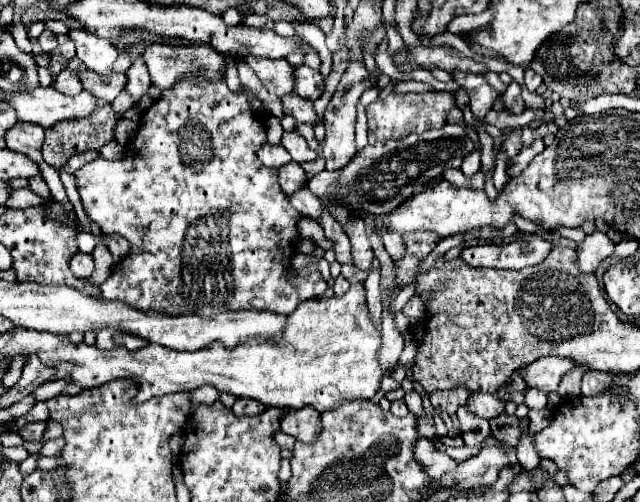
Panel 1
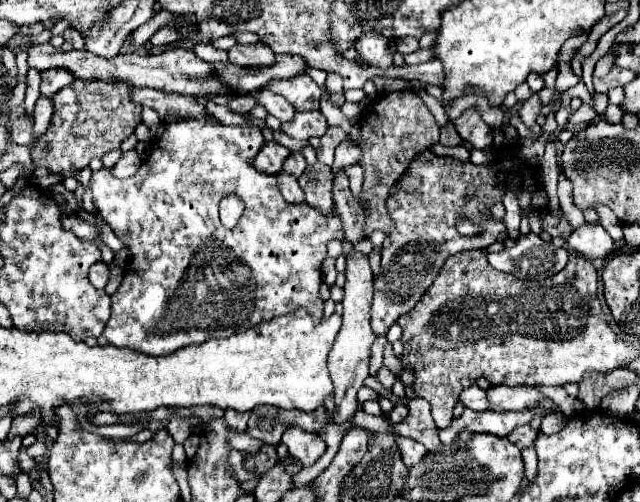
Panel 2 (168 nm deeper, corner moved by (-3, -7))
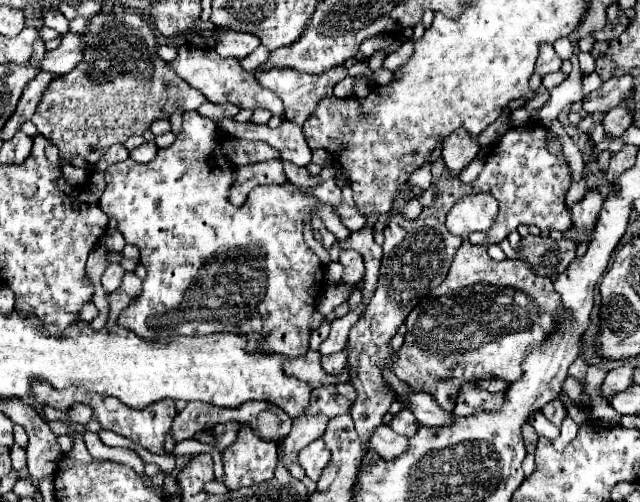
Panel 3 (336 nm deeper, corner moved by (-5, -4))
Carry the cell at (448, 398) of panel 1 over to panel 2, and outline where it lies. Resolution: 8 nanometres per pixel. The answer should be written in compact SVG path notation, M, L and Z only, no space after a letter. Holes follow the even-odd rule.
M472 385L468 389L464 389L458 397L458 401L464 405L464 407L470 407L470 409L476 409L476 411L482 411L482 409L488 409L488 399L486 399L486 391L480 389L478 385Z

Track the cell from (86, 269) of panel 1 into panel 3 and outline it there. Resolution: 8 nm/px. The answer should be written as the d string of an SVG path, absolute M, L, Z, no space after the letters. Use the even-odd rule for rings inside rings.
M110 264L110 266L106 268L106 272L102 274L102 286L104 286L104 290L106 290L108 294L114 292L116 288L120 288L122 278L124 278L124 268L122 268L120 264Z

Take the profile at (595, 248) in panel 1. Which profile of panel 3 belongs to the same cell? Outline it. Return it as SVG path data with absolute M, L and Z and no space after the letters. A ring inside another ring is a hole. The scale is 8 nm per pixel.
M588 188L584 198L572 206L572 220L574 220L574 226L578 228L578 232L588 234L594 230L602 204L604 204L604 198L598 192L598 188Z

